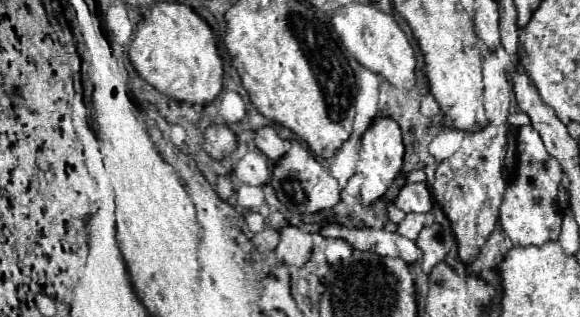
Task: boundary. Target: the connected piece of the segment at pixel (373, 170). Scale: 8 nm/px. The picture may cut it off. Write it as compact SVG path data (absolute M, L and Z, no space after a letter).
M376 119L362 135L360 139L360 151L358 151L358 163L356 169L358 173L364 175L364 183L360 189L360 199L362 205L368 207L372 205L378 197L382 197L388 189L388 185L398 177L402 159L404 159L404 143L402 143L402 133L400 127L392 119Z

